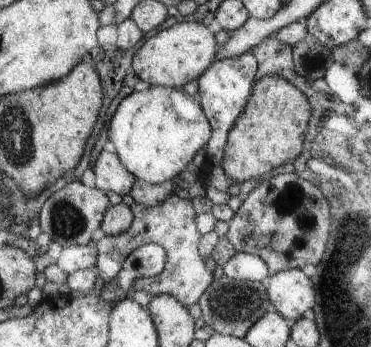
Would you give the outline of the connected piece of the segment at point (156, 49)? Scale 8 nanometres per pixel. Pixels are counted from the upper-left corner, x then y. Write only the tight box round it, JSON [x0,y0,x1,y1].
[131,18,216,89]

